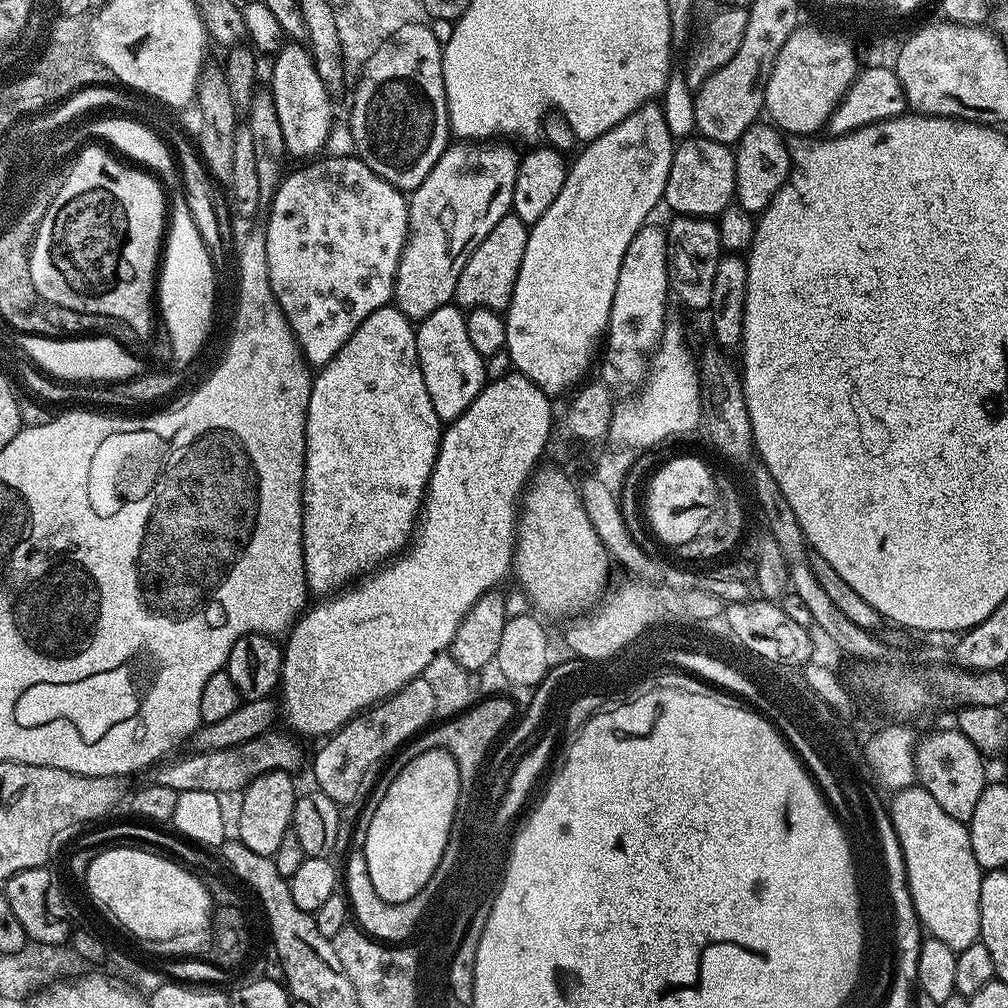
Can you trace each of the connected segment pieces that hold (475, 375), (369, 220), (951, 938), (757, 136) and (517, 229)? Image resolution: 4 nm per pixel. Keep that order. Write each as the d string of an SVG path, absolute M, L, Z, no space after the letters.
M455 303L434 310L416 328L418 362L422 366L422 378L434 405L434 414L442 422L451 422L460 417L478 398L486 383L486 360L474 350L466 335L466 315Z
M355 154L328 156L325 160L320 159L313 159L311 162L305 163L308 164L305 168L300 168L297 172L292 173L289 171L283 177L266 213L268 229L265 230L264 237L262 237L262 243L266 250L266 262L268 263L268 277L274 298L290 326L292 337L296 339L296 347L304 355L305 361L316 370L332 361L334 354L338 354L338 350L342 350L342 346L348 341L350 334L354 334L354 330L358 330L358 326L362 326L362 322L366 322L366 318L370 318L370 314L374 314L374 310L393 303L396 291L396 275L398 274L400 259L404 254L404 244L408 241L409 203L409 197L401 189L395 188L393 184L386 182L386 178L382 178L374 170L370 170L370 166L366 166L366 162L362 162L360 157Z
M913 786L901 788L890 803L890 815L894 830L897 832L901 852L904 855L905 874L908 877L909 894L914 902L917 918L923 925L923 931L938 942L946 942L957 953L966 950L966 946L977 943L980 938L980 903L978 894L982 890L982 870L978 858L974 858L974 846L970 846L970 834L967 824L958 822L930 798L924 788Z
M757 122L751 124L746 130L746 134L742 134L742 138L737 140L734 145L736 154L736 194L735 203L746 211L759 214L764 212L770 206L770 202L776 196L776 191L780 189L789 179L794 163L793 153L788 152L788 144L784 140L785 137L771 123Z
M514 214L506 215L490 234L470 254L466 266L462 266L462 274L458 274L458 286L454 297L461 309L494 308L507 309L514 294L514 282L518 278L518 270L522 266L522 254L526 254L529 225L522 222Z

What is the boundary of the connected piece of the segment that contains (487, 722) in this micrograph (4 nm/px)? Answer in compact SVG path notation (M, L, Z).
M507 695L504 696L496 696L493 700L481 699L467 711L463 711L451 719L445 719L443 722L437 723L431 730L417 735L415 739L405 744L381 768L380 777L374 781L371 792L368 793L366 799L363 801L362 807L359 809L358 818L364 824L368 824L368 816L372 816L372 808L376 808L376 800L380 800L380 796L384 796L384 788L388 788L388 780L392 780L392 776L396 776L396 772L400 772L400 765L404 764L404 760L408 760L408 756L418 758L418 754L422 754L431 748L445 749L453 756L458 766L458 774L460 775L461 781L468 782L468 780L474 779L479 774L480 768L482 772L486 761L489 759L490 751L485 747L488 744L488 739L491 738L493 732L496 732L498 727L507 725L513 719L513 701Z

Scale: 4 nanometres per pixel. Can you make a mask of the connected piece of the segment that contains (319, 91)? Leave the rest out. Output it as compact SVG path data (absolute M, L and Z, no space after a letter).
M287 43L275 55L275 64L273 78L270 81L272 93L270 99L275 106L275 113L278 114L280 120L280 128L284 135L285 148L291 156L308 156L310 158L317 155L317 152L326 142L332 130L332 118L334 110L332 108L332 100L330 98L330 88L321 80L321 76L317 72L316 65L311 57L309 49L301 43Z

